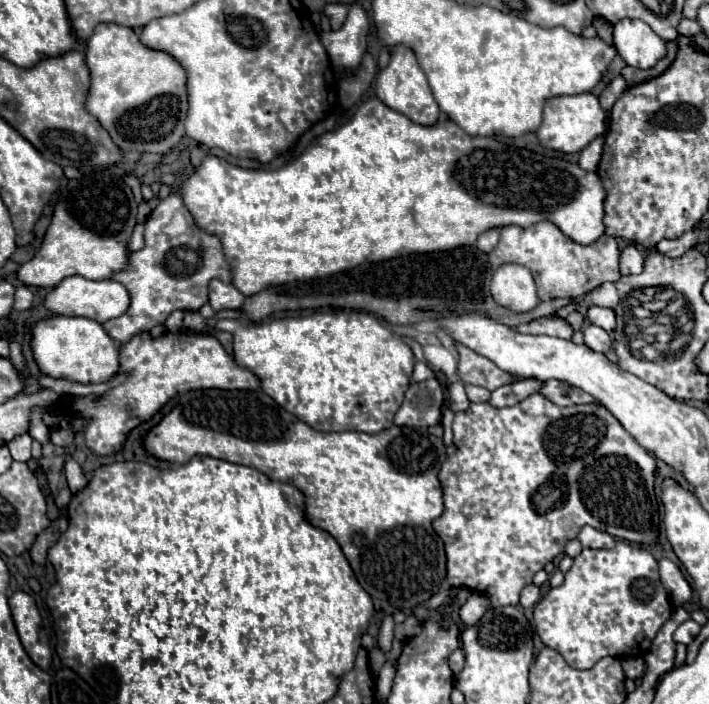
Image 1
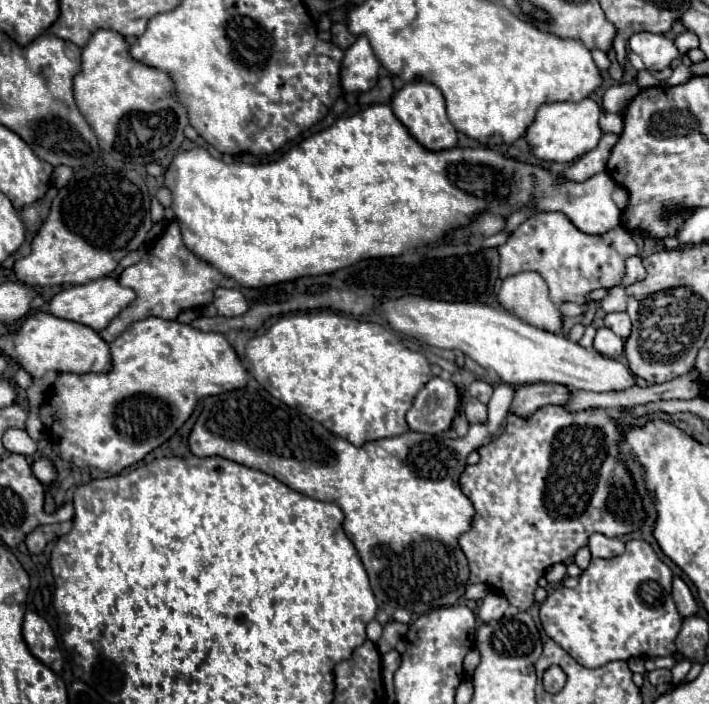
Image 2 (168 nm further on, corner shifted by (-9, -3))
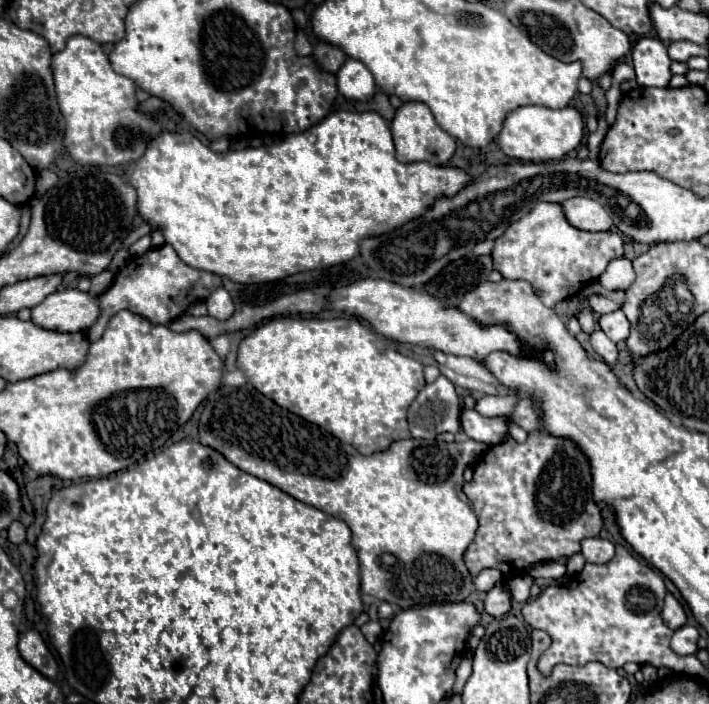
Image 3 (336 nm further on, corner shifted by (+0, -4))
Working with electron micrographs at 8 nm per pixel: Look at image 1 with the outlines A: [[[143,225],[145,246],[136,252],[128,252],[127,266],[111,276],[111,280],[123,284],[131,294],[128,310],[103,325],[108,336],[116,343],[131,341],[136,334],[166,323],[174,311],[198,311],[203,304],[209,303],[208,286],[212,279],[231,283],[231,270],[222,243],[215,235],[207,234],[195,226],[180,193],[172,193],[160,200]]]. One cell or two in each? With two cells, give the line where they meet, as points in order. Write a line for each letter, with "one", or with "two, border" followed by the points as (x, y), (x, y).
A: one

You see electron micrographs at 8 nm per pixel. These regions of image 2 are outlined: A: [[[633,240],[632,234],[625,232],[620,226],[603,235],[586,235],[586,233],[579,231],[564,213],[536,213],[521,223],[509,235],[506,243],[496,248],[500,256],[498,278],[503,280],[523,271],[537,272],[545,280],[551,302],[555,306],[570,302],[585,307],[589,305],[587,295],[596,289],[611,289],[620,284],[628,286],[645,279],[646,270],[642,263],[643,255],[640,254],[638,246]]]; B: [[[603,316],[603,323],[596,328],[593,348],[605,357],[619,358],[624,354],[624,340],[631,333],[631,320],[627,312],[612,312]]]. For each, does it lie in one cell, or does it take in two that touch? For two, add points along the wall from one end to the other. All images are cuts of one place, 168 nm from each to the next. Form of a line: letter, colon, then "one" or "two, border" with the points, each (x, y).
A: two, border (640, 254), (632, 255), (625, 262), (622, 283)
B: two, border (602, 324), (610, 328), (623, 340)

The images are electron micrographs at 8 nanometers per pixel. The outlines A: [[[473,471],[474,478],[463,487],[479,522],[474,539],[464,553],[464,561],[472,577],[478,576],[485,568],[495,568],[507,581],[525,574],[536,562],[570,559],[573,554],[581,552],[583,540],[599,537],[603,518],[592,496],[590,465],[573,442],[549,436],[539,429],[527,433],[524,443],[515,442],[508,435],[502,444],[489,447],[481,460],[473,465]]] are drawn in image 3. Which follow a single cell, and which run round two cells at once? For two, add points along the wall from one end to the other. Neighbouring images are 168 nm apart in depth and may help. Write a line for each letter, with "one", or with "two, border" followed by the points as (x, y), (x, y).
A: one

